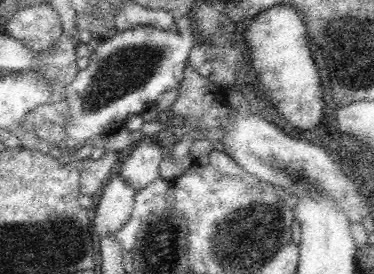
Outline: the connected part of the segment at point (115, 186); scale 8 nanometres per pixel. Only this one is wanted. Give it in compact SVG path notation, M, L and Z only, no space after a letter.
M119 174L108 179L92 217L92 225L98 235L114 235L126 224L132 213L136 192Z

